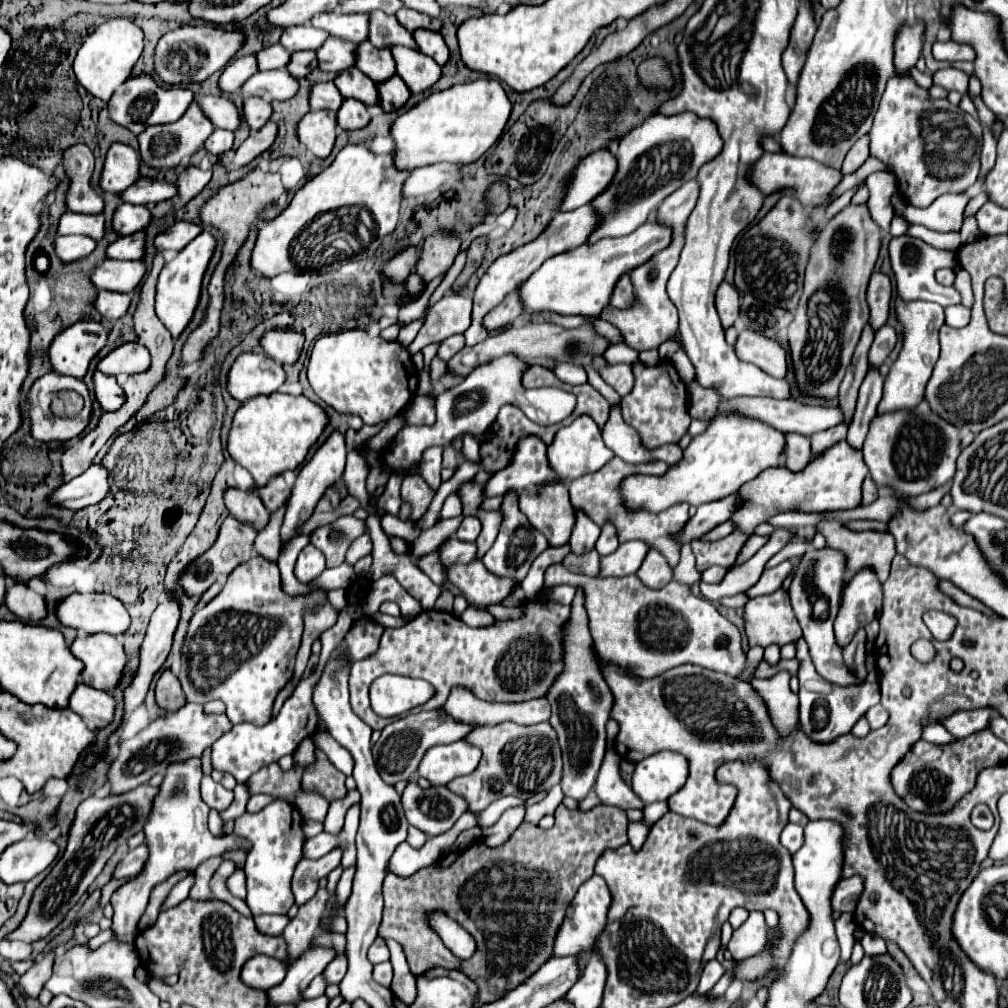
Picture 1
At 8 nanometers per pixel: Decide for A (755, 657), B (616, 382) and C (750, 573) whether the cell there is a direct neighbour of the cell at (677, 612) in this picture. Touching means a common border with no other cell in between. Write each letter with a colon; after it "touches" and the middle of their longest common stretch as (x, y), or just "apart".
A: touches (744, 667)
B: apart
C: touches (708, 600)

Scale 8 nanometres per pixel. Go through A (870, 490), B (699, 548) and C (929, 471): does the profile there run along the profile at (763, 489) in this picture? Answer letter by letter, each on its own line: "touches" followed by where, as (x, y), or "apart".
A: touches (861, 489)
B: touches (743, 531)
C: touches (864, 462)

